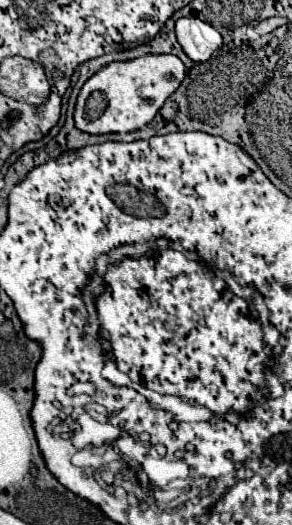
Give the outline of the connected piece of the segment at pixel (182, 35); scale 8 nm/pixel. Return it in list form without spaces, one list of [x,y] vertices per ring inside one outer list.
[[[179,18],[175,22],[175,34],[183,52],[193,62],[207,62],[223,42],[221,34],[199,18]]]

